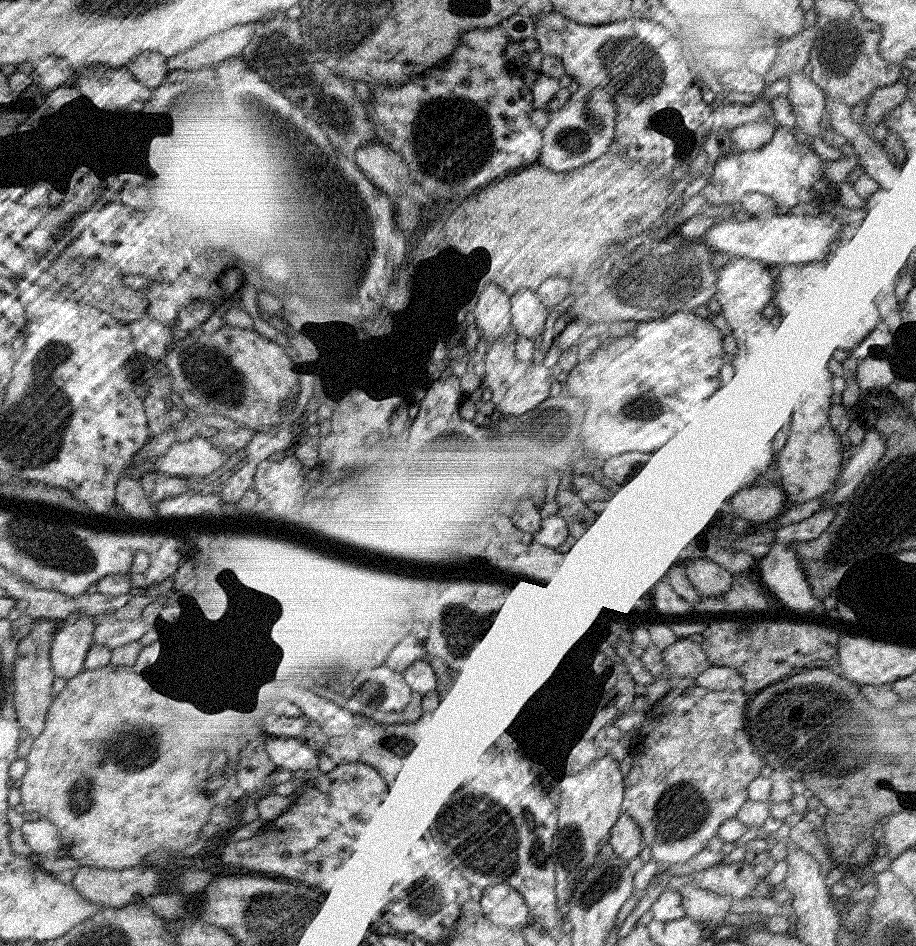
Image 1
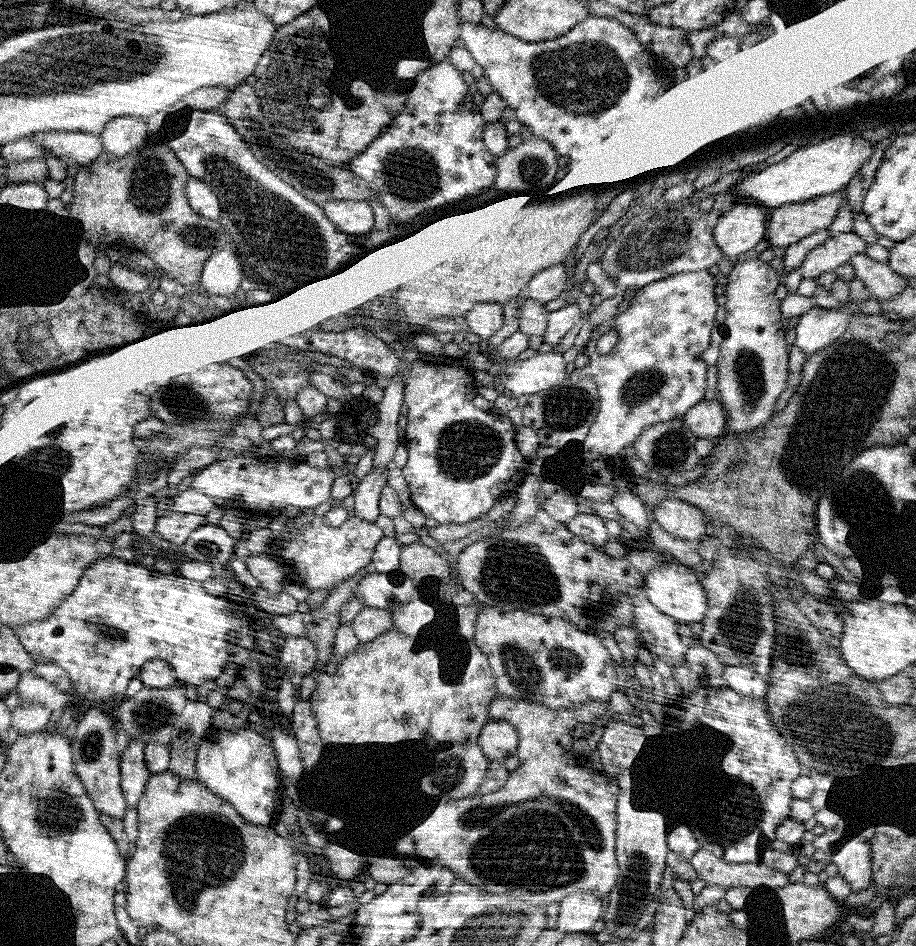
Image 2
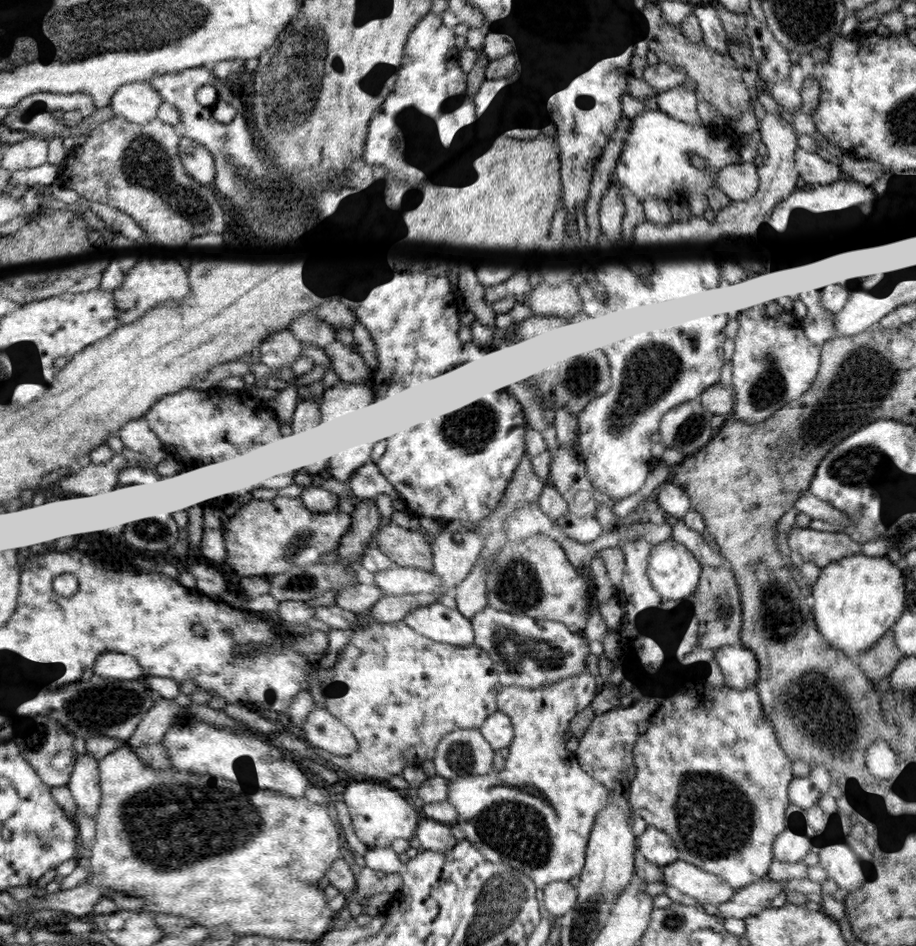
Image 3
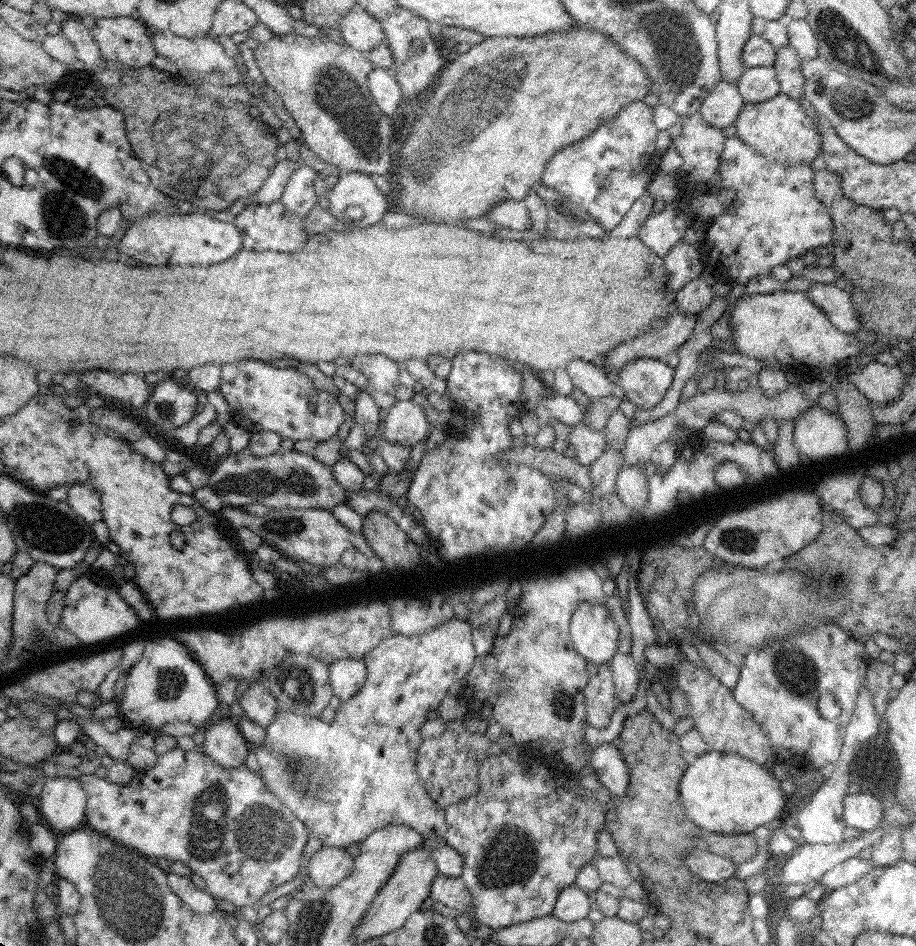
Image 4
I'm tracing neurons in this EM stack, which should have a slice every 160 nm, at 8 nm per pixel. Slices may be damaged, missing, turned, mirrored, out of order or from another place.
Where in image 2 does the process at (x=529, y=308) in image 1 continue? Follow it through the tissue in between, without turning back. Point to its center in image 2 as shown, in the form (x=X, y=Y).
(x=533, y=319)

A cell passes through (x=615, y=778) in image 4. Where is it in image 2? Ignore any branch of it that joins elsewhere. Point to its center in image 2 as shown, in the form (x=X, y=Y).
(x=747, y=682)

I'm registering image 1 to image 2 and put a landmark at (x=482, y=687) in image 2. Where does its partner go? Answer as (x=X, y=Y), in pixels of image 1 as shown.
(x=413, y=629)

